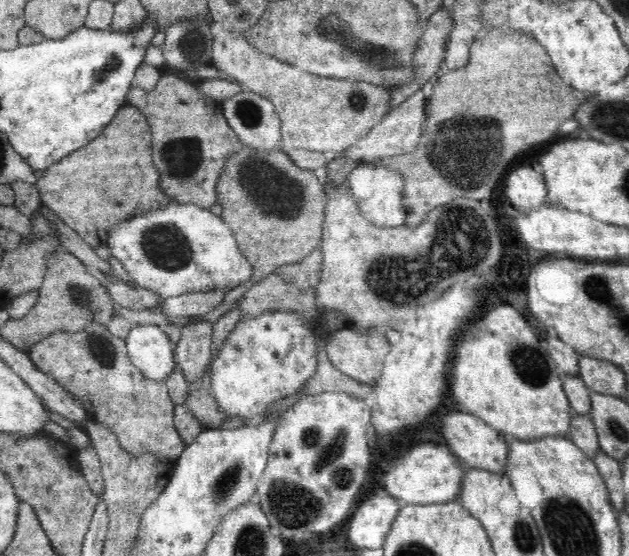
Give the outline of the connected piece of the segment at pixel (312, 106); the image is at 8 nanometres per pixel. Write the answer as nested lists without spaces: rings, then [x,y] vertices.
[[[218,28],[214,32],[211,63],[220,71],[224,71],[230,79],[240,83],[242,89],[253,91],[273,103],[281,119],[284,152],[294,149],[328,154],[344,152],[358,139],[364,137],[374,125],[378,125],[392,110],[390,109],[390,94],[387,88],[376,87],[376,85],[364,83],[364,81],[350,83],[346,79],[326,79],[326,77],[310,75],[310,73],[296,69],[278,58],[253,49],[242,32],[230,32]]]

